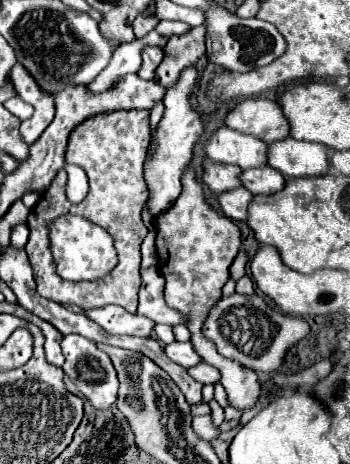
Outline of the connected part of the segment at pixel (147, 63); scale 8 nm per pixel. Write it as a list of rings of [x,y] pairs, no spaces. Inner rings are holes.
[[[148,46],[144,48],[142,52],[142,67],[138,75],[143,77],[144,80],[150,80],[150,82],[156,82],[156,68],[158,64],[162,62],[162,48],[156,48],[156,46]]]

